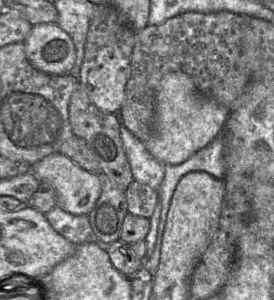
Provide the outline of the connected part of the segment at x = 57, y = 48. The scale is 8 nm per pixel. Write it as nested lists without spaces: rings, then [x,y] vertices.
[[[56,24],[33,25],[22,43],[28,61],[44,73],[68,74],[75,63],[74,44]]]

